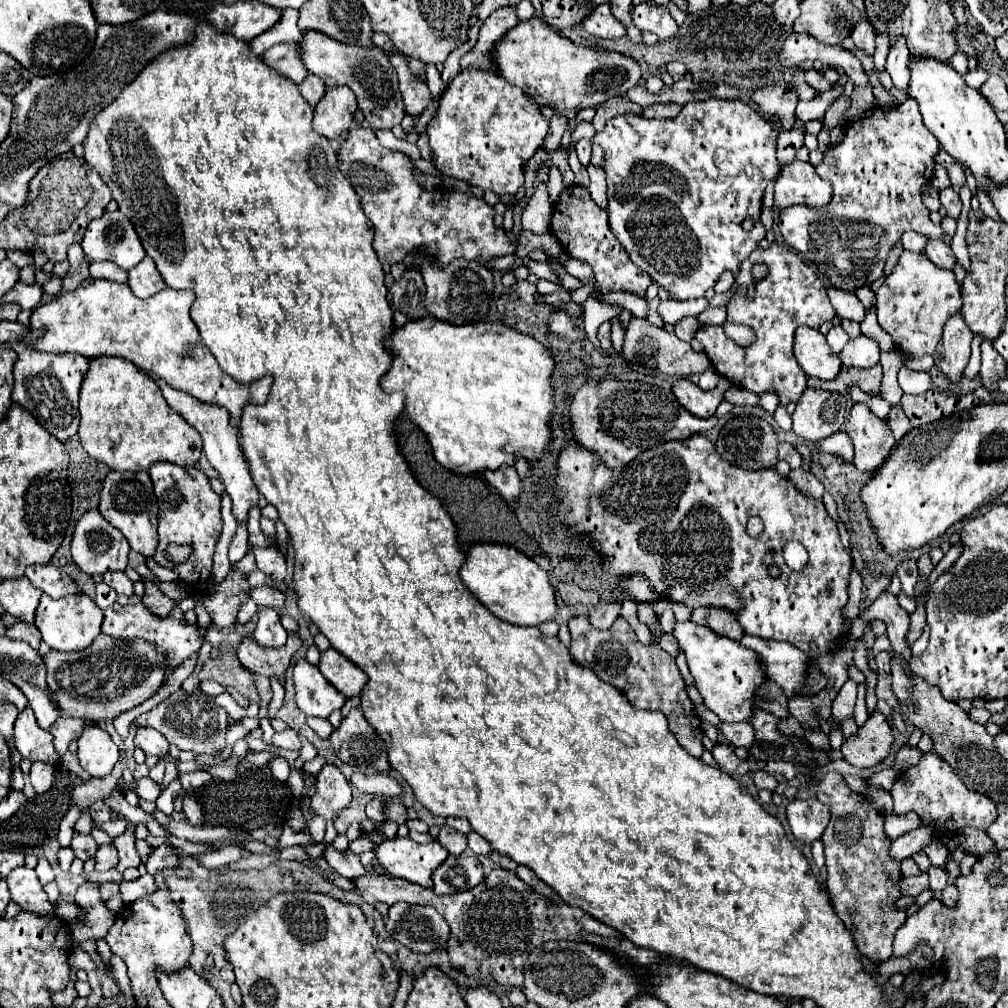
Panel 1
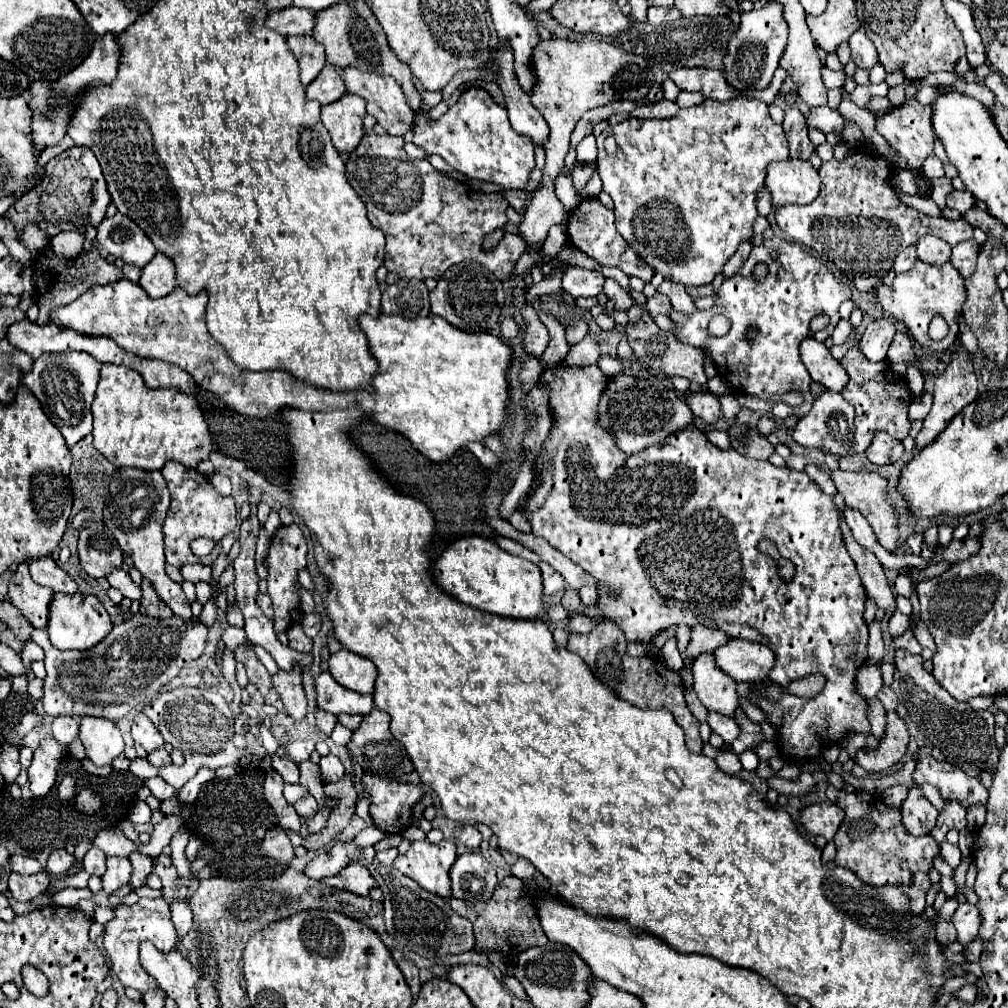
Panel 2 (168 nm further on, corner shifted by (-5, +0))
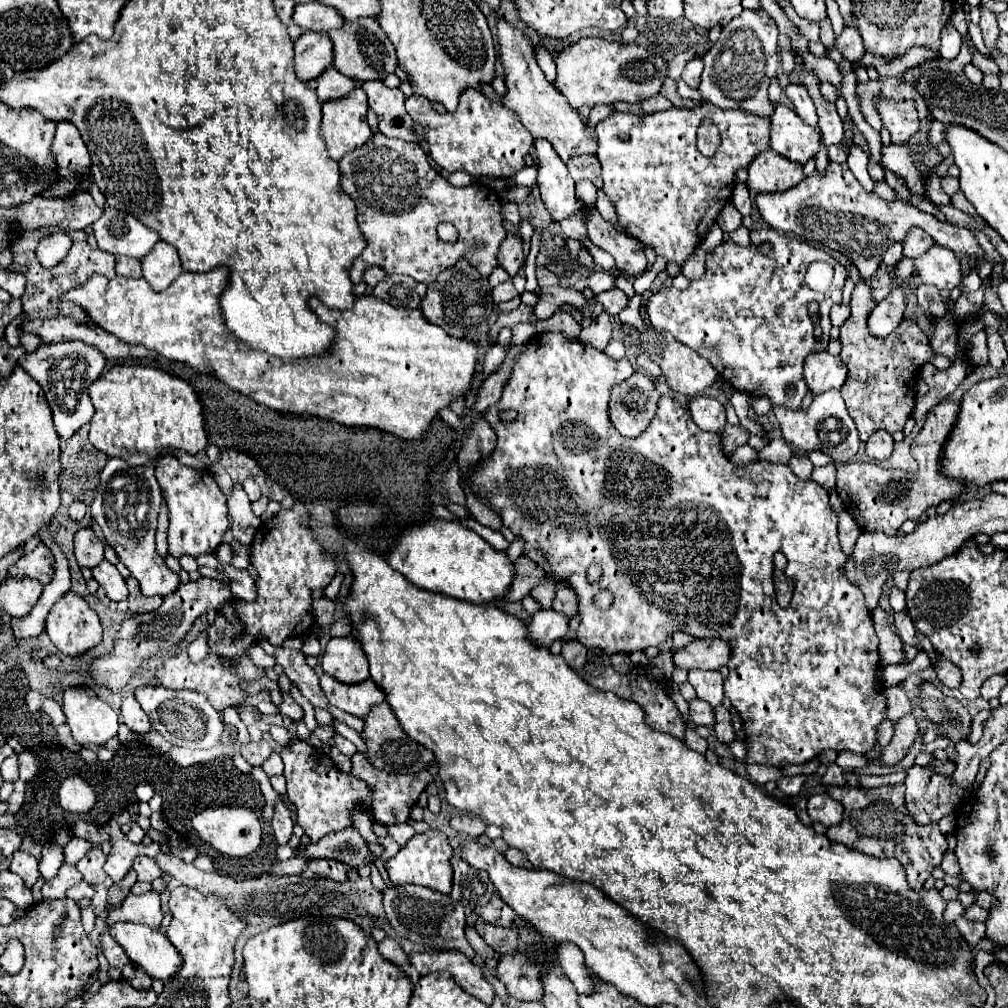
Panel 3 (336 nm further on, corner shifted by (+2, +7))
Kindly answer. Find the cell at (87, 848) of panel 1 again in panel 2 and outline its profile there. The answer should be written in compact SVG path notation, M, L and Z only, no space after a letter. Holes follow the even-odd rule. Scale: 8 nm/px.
M91 847L91 849L87 851L85 859L83 859L85 871L87 871L89 875L91 875L91 873L95 873L95 875L103 875L103 873L105 873L105 859L107 859L107 855L105 855L101 849Z

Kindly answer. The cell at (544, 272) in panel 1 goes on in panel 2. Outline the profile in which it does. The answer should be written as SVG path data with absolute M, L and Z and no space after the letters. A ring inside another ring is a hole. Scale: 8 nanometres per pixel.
M569 265L563 271L561 287L563 287L563 291L571 293L573 297L581 297L581 295L597 297L603 291L603 281L605 281L605 277L599 271L595 273L595 271L577 267L577 265Z

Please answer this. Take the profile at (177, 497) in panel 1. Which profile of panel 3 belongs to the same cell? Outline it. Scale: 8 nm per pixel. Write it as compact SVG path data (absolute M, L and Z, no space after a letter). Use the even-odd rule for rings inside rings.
M162 456L156 464L156 476L160 488L164 490L170 508L170 528L168 528L168 550L174 558L182 554L200 556L206 552L216 552L228 530L228 508L226 496L218 488L214 476L206 470L196 470L180 464L174 456Z

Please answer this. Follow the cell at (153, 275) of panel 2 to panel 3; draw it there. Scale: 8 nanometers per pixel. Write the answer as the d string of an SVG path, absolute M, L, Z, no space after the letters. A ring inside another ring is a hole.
M160 240L152 248L152 252L142 260L142 270L144 278L154 290L166 290L182 274L178 250L168 242Z

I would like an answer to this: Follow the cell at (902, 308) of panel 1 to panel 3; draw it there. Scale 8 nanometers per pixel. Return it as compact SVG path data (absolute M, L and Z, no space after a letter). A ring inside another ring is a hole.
M936 244L920 258L903 257L895 267L894 279L904 279L912 288L932 284L938 290L952 290L962 280L960 260L954 252Z

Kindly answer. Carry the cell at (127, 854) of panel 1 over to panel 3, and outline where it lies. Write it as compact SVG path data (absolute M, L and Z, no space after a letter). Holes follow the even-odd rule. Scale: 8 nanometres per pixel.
M138 856L134 860L134 870L138 874L138 880L146 880L146 882L152 882L156 878L160 878L164 872L158 868L156 860L154 858L148 858L148 856Z

